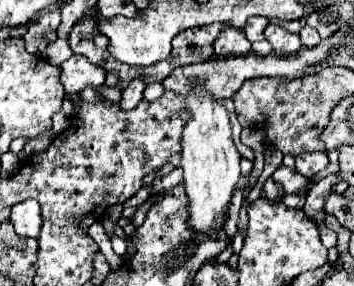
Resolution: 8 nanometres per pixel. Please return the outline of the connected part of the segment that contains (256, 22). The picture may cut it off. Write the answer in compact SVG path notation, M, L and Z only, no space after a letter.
M251 17L251 19L245 23L245 27L243 27L247 39L249 39L251 43L263 41L263 39L265 39L265 37L263 37L263 29L267 27L267 23L269 23L269 19L265 19L265 17Z

